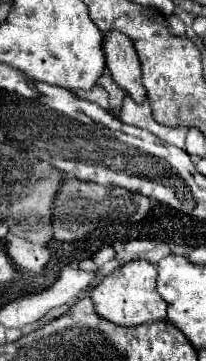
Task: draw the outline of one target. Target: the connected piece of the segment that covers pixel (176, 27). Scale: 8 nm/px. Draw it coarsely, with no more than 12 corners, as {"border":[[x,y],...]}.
{"border":[[169,16],[167,28],[173,36],[185,34],[185,24],[179,16]]}

